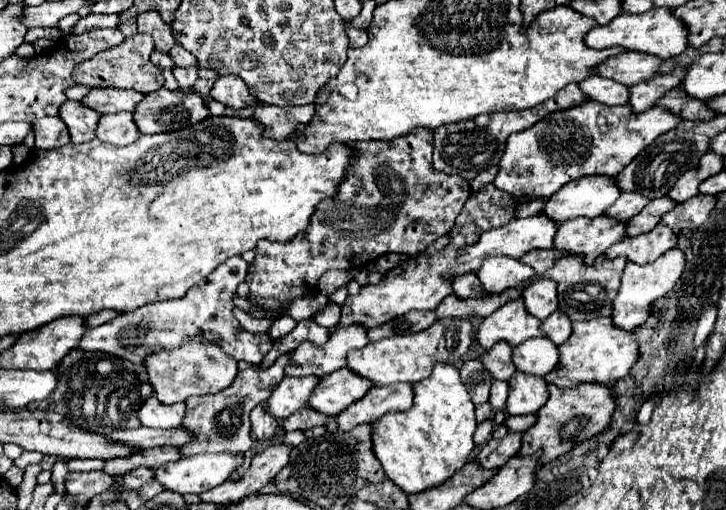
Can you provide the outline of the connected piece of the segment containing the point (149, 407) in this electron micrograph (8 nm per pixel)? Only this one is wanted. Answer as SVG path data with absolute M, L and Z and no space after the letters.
M149 396L141 404L137 418L149 428L177 428L183 422L183 402L165 406L155 396Z

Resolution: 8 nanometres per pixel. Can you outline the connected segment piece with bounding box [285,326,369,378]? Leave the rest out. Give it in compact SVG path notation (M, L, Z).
M347 326L347 328L337 328L331 338L327 340L327 344L323 344L323 348L315 348L315 344L299 344L299 348L295 348L295 352L291 352L291 362L285 366L285 376L325 376L331 374L339 368L345 366L345 354L353 348L363 348L369 344L369 338L365 334L363 328L359 326Z

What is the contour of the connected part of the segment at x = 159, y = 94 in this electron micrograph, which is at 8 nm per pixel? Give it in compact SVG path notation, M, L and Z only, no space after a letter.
M159 88L145 94L133 110L133 122L141 134L161 134L189 128L209 116L203 98L195 92Z

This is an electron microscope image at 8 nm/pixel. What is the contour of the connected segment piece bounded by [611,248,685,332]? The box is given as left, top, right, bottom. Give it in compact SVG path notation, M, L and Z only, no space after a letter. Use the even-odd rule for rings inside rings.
M679 248L667 250L663 256L659 256L655 262L651 262L647 266L627 262L627 266L623 270L623 276L621 276L621 288L617 292L617 298L613 300L613 310L611 310L613 326L617 326L621 330L627 330L627 332L633 332L637 326L641 326L647 320L653 302L659 296L667 294L675 286L683 268L685 268L685 256Z

